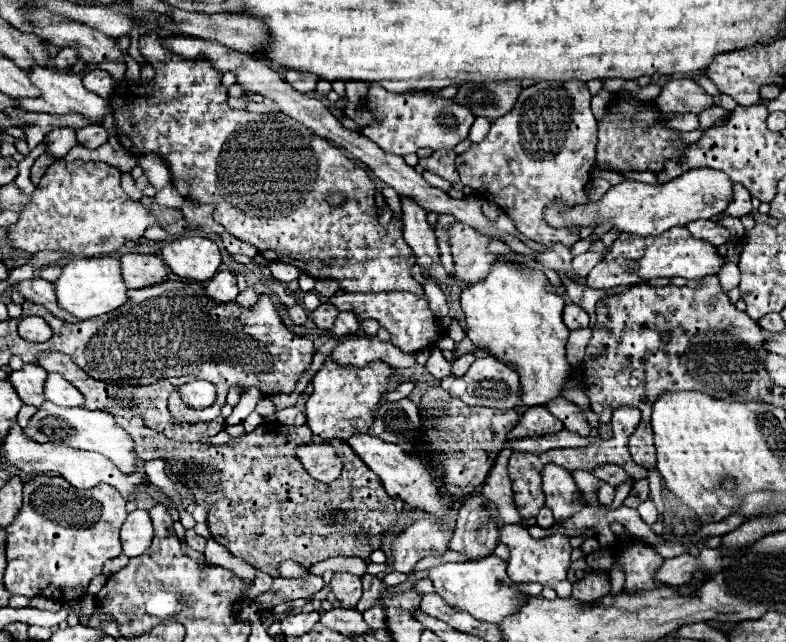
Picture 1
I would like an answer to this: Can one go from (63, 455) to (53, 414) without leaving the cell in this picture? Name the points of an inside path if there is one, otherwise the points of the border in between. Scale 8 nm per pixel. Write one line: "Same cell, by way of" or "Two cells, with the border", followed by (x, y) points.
Two cells, with the border (23, 428), (23, 432), (32, 441), (37, 441), (41, 444), (64, 444), (76, 449), (95, 451), (103, 455)

